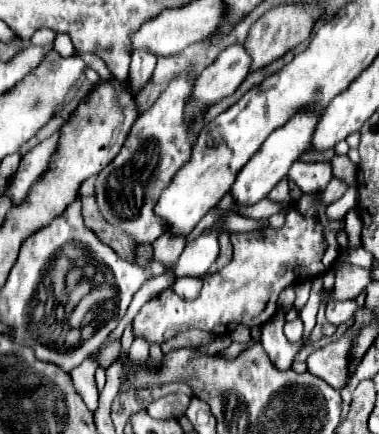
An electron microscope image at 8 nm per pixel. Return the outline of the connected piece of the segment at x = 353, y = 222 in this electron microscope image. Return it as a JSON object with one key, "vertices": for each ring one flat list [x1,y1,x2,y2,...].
{"vertices":[[351,209,345,217,345,233,349,237,351,247,359,247,361,243,361,217,357,217,357,209]]}

